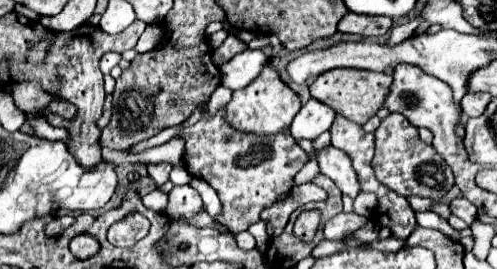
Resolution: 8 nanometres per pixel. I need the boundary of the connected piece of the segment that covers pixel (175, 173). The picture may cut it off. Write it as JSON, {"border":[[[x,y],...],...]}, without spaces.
{"border":[[[174,166],[170,172],[170,182],[172,184],[188,184],[192,180],[192,176],[184,170],[184,166]]]}

